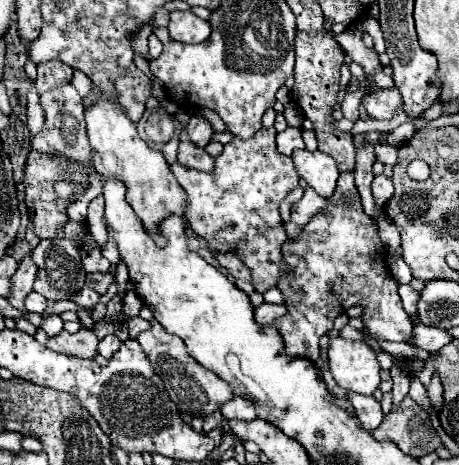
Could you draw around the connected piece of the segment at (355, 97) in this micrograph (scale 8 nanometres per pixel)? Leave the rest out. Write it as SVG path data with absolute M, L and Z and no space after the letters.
M348 86L344 88L344 100L340 104L342 112L344 112L344 118L350 118L350 120L358 120L358 108L360 108L360 102L362 102L362 96L364 96L364 90L358 88L358 90L350 90Z

